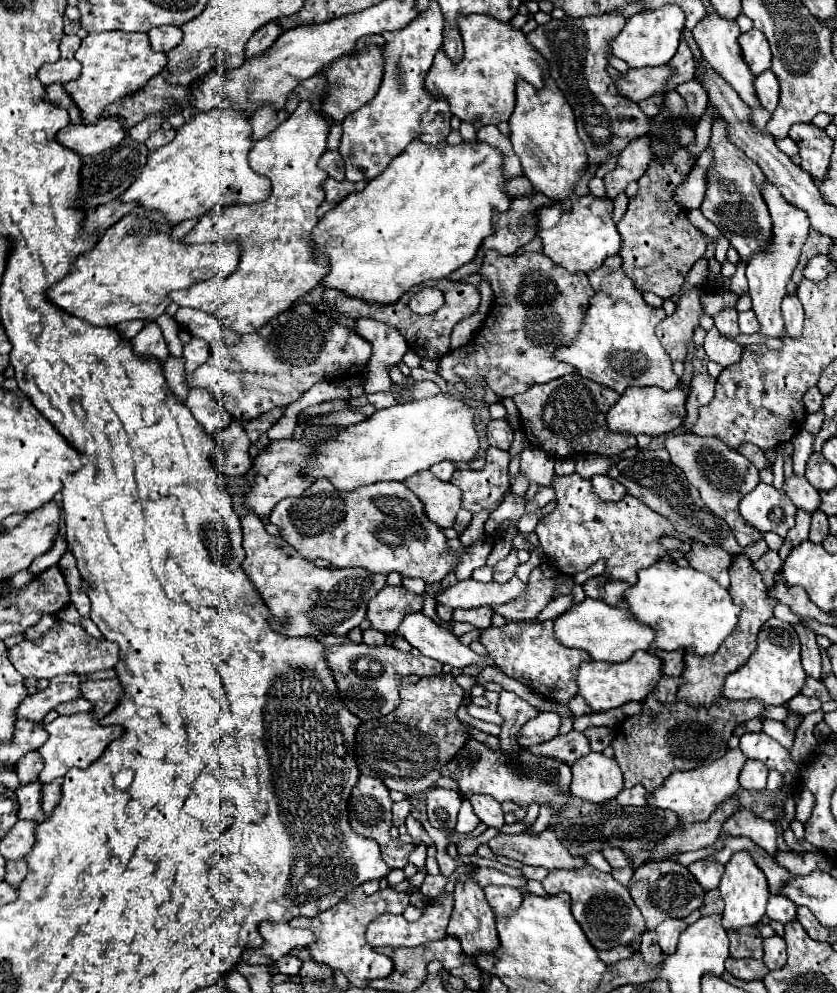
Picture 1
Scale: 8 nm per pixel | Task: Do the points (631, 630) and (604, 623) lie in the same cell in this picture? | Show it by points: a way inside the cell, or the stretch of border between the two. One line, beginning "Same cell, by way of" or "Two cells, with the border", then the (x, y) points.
Same cell, by way of (617, 627)

